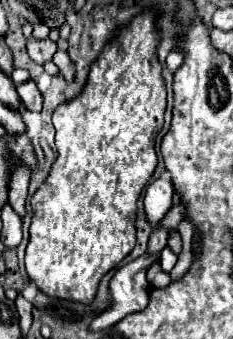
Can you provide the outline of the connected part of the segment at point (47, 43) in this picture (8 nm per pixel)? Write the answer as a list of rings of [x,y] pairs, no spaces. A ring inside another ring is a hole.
[[[28,38],[28,56],[38,62],[38,64],[44,64],[48,60],[52,60],[52,54],[56,52],[56,42],[52,42],[50,38],[44,38],[44,40],[36,40],[36,38]]]

